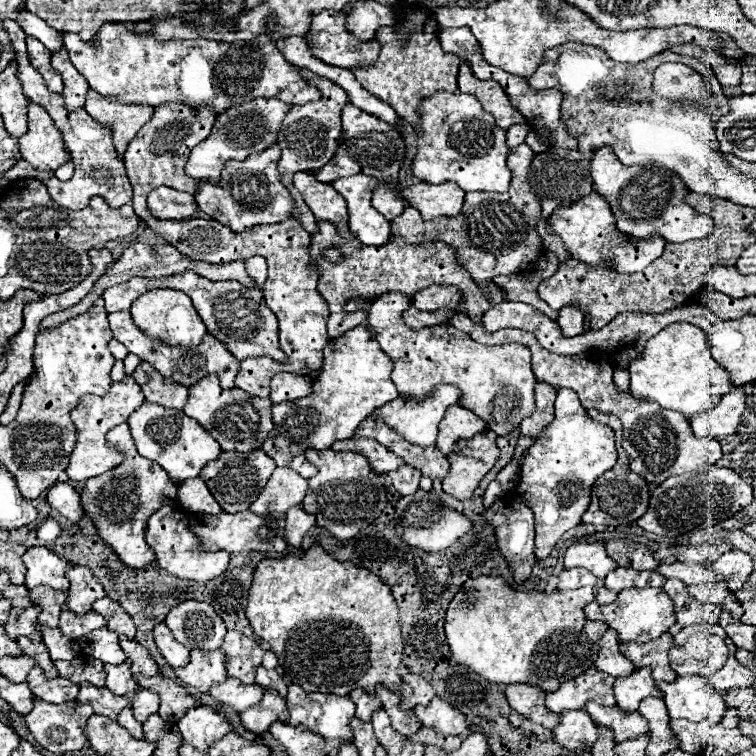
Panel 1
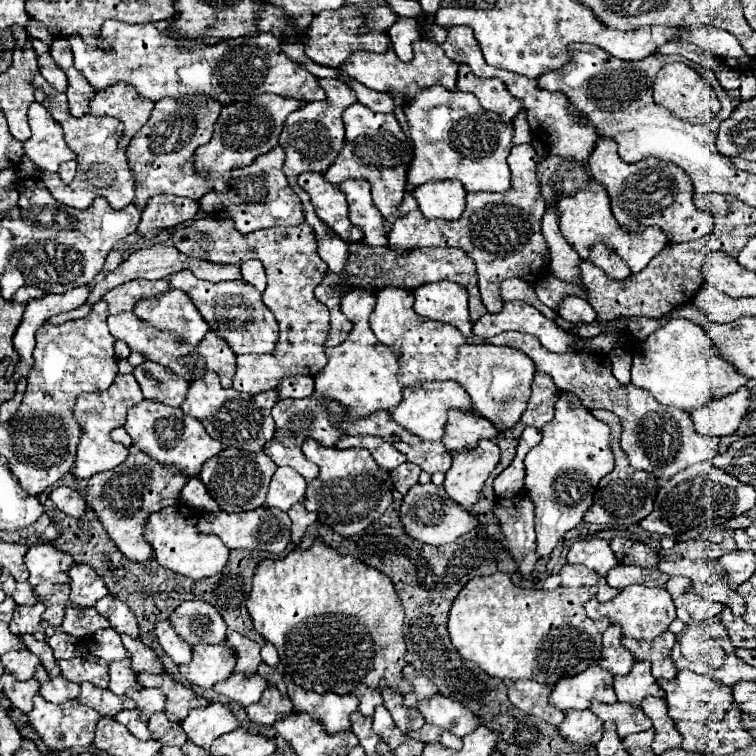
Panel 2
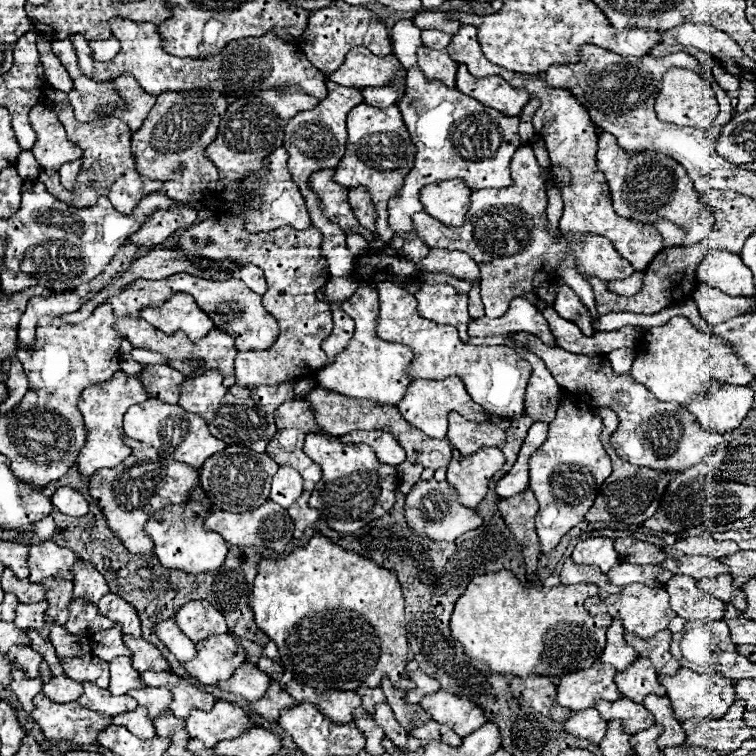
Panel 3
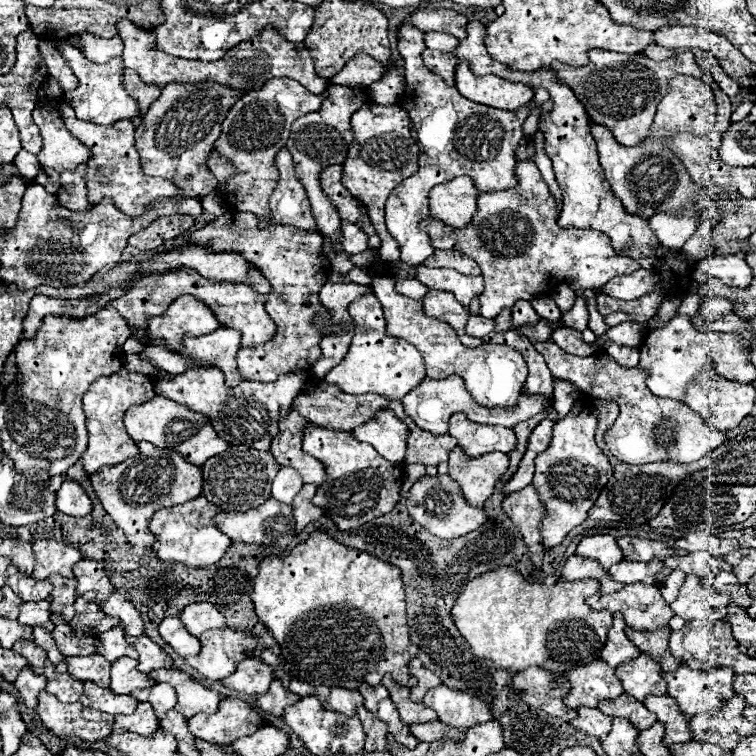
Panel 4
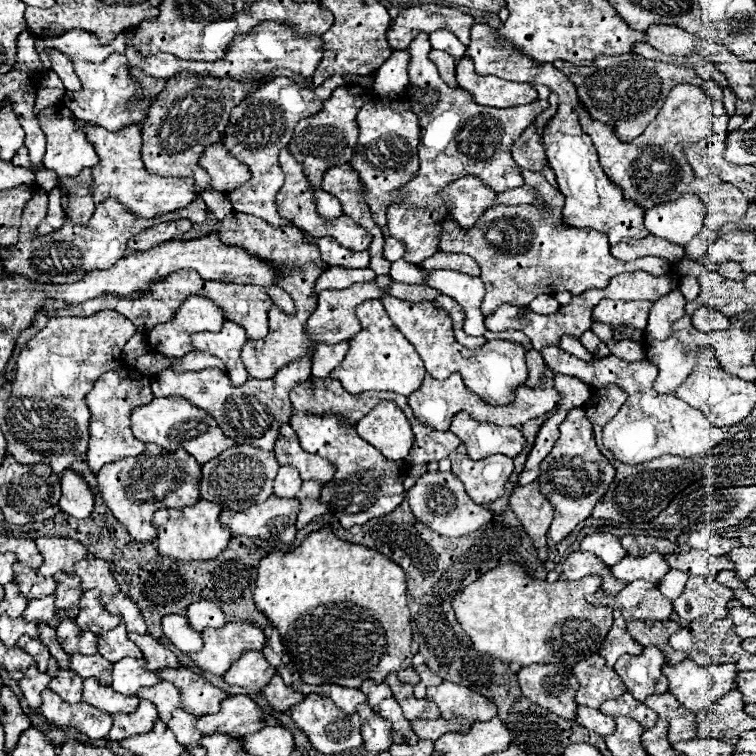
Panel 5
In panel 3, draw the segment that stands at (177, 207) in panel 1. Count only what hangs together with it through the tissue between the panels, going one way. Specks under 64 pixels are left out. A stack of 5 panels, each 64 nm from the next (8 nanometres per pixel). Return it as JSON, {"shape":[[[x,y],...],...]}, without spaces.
{"shape":[[[176,208],[170,212],[154,212],[144,226],[130,236],[130,242],[136,246],[158,246],[168,240],[174,232],[192,226],[196,212],[190,208]]]}

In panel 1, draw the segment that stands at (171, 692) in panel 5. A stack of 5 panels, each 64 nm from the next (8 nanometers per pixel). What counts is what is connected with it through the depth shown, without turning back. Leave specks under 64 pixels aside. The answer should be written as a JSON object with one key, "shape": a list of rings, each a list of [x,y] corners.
{"shape":[[[136,690],[136,692],[128,692],[126,694],[132,700],[132,708],[134,708],[134,716],[138,722],[146,720],[146,716],[156,714],[160,708],[160,696],[152,690]]]}

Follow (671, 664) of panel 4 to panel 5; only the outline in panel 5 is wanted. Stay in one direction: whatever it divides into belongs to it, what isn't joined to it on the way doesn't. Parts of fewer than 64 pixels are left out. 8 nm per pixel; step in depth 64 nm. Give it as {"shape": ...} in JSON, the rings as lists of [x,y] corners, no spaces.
{"shape":[[[630,620],[626,628],[632,634],[632,638],[636,642],[640,642],[642,646],[658,646],[666,654],[668,664],[678,664],[678,662],[682,662],[686,658],[684,652],[674,650],[670,646],[670,642],[668,642],[674,632],[682,630],[682,626],[672,622],[672,620],[668,620],[666,624],[646,624],[642,620]]]}

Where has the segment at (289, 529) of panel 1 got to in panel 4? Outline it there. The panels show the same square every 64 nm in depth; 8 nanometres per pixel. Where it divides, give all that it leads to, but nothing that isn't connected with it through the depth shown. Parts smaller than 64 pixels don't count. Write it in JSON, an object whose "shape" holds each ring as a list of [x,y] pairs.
{"shape":[[[304,484],[302,486],[302,492],[298,492],[298,496],[292,502],[294,518],[296,518],[296,534],[300,534],[310,522],[318,520],[324,514],[322,508],[318,508],[318,506],[312,504],[312,498],[316,494],[316,488],[318,488],[316,484]]]}

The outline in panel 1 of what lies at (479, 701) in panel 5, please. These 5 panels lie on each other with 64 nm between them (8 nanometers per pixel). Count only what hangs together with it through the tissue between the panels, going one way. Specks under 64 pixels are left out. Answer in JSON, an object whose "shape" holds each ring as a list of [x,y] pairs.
{"shape":[[[434,696],[428,706],[416,706],[416,716],[420,718],[422,726],[436,728],[442,734],[462,734],[468,730],[468,720],[458,708],[454,708],[450,702],[444,702],[442,698]]]}

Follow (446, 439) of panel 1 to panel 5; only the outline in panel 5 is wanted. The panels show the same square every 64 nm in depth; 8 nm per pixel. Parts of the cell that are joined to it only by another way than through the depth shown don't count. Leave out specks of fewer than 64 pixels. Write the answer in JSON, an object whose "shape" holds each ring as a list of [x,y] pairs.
{"shape":[[[458,412],[452,418],[450,430],[466,444],[468,456],[472,460],[482,460],[494,454],[516,458],[526,446],[526,438],[518,428],[478,422],[472,420],[466,412]]]}

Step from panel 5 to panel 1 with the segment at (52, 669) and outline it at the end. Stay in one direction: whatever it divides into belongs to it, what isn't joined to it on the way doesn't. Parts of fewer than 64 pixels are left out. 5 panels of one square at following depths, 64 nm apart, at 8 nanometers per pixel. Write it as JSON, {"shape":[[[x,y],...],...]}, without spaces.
{"shape":[[[34,668],[30,670],[26,682],[30,684],[30,690],[34,692],[36,698],[42,698],[44,702],[50,704],[64,704],[64,702],[72,702],[76,700],[76,694],[80,690],[78,684],[70,682],[70,680],[62,680],[60,676],[54,680],[46,680],[42,676],[42,668]]]}

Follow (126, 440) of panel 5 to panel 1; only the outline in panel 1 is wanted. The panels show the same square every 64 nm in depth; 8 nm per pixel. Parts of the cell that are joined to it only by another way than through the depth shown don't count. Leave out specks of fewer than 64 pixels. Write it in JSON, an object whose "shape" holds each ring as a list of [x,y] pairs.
{"shape":[[[124,376],[120,382],[112,382],[110,390],[104,396],[82,396],[80,404],[70,414],[72,422],[76,424],[76,430],[78,430],[78,440],[76,440],[74,452],[70,456],[70,466],[66,470],[70,480],[86,482],[88,478],[100,476],[100,474],[116,468],[124,460],[124,454],[118,448],[112,448],[106,444],[106,434],[110,428],[126,422],[128,416],[142,402],[144,402],[144,394],[132,376]]]}

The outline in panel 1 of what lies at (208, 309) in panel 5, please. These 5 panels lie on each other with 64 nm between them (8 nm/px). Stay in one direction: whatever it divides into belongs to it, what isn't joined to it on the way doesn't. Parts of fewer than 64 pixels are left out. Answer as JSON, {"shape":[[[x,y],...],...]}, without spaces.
{"shape":[[[150,290],[142,294],[130,308],[134,324],[152,338],[160,338],[172,346],[196,346],[206,334],[206,326],[200,320],[192,300],[180,290]]]}

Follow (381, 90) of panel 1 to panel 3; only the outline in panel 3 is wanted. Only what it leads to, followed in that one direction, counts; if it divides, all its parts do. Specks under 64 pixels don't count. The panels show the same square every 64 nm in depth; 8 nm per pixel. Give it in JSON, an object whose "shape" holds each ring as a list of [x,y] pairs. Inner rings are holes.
{"shape":[[[426,46],[418,48],[418,64],[426,78],[430,80],[442,80],[446,86],[456,86],[456,68],[454,60],[450,60],[450,54],[446,50],[430,50]],[[352,48],[350,56],[346,56],[342,68],[334,72],[334,82],[350,88],[366,88],[366,86],[386,86],[392,82],[404,84],[406,70],[396,60],[396,56],[378,58],[370,54],[366,48]]]}

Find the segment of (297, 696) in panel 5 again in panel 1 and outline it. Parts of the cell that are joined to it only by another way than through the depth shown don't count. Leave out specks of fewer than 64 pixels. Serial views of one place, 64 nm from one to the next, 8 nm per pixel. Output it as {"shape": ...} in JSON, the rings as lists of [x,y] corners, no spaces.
{"shape":[[[272,688],[264,692],[260,704],[256,704],[252,710],[246,710],[242,714],[242,724],[254,734],[268,730],[268,726],[274,722],[286,722],[286,720],[288,720],[286,700],[280,698],[280,694]]]}

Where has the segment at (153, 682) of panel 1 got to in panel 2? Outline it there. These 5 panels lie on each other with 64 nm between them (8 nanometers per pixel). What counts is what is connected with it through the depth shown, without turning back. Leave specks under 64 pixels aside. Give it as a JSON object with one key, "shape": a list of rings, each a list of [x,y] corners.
{"shape":[[[142,672],[142,674],[138,674],[138,682],[144,688],[158,688],[166,694],[164,714],[176,722],[184,720],[188,716],[190,708],[204,708],[210,704],[206,698],[194,694],[190,688],[176,682],[168,674],[146,674],[146,672]]]}

